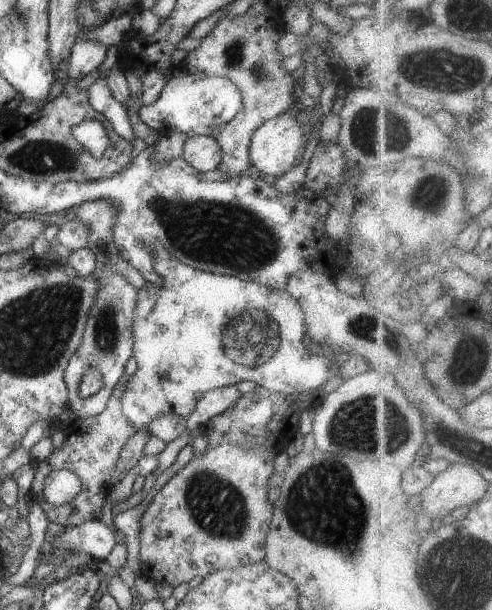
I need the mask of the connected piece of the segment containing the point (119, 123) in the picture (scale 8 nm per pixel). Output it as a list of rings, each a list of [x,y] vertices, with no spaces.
[[[100,72],[99,78],[89,87],[88,100],[99,113],[109,120],[111,127],[124,140],[131,142],[136,138],[129,122],[128,108],[113,97],[110,87],[107,87],[104,80],[103,72]]]

